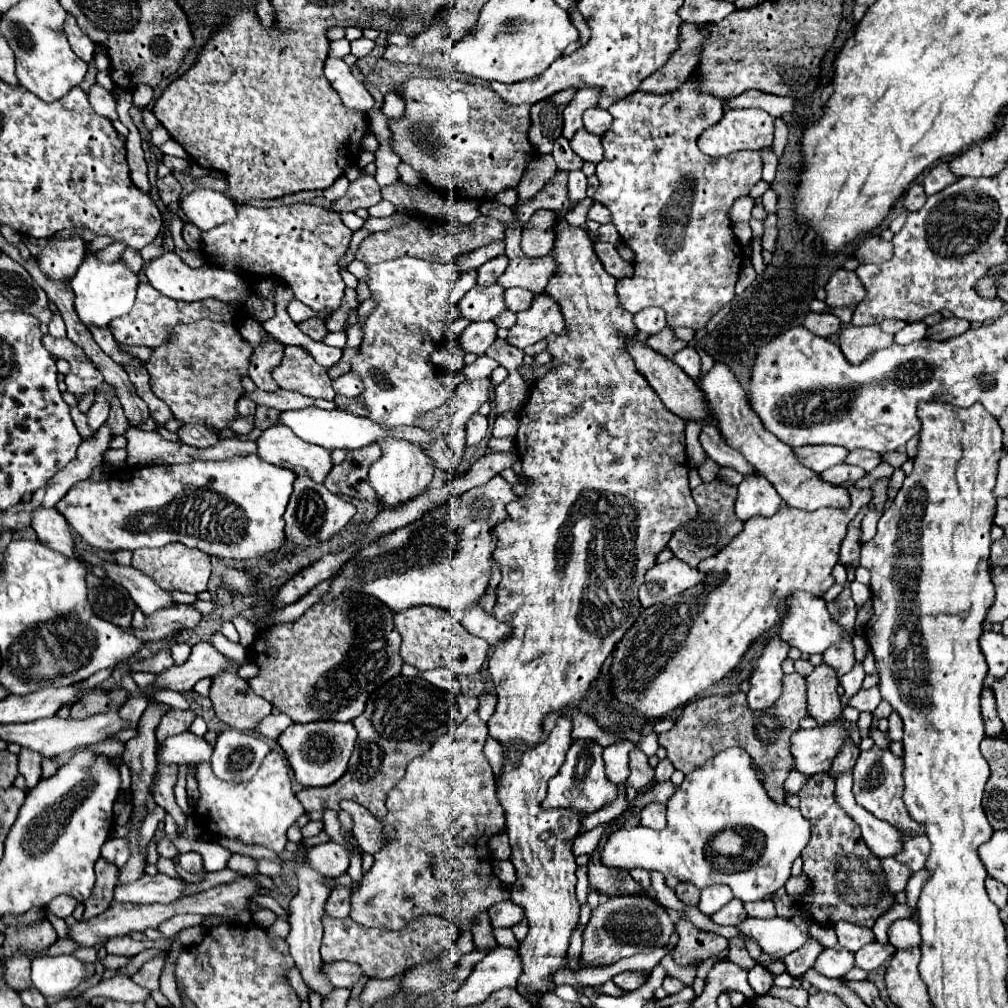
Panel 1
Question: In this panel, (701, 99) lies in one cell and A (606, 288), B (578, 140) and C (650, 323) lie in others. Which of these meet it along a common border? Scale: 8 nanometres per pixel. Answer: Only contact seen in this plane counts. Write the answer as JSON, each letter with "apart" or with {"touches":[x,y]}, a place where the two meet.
{"A":{"touches":[618,301]},"B":{"touches":[603,150]},"C":{"touches":[657,307]}}

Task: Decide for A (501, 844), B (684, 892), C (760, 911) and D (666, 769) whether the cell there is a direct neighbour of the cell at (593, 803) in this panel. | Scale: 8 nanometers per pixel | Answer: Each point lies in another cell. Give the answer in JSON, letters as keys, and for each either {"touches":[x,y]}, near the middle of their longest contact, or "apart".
{"A":"apart","B":"apart","C":"apart","D":"apart"}

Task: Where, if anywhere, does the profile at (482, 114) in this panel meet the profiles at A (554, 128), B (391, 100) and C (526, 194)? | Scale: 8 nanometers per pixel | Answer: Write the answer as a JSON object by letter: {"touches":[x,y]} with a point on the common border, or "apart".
{"A":{"touches":[528,131]},"B":{"touches":[404,105]},"C":{"touches":[525,170]}}

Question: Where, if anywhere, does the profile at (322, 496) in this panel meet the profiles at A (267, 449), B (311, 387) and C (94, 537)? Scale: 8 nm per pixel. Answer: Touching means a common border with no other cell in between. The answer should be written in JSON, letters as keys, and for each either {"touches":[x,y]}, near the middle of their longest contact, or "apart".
{"A":{"touches":[311,477]},"B":"apart","C":{"touches":[286,507]}}

